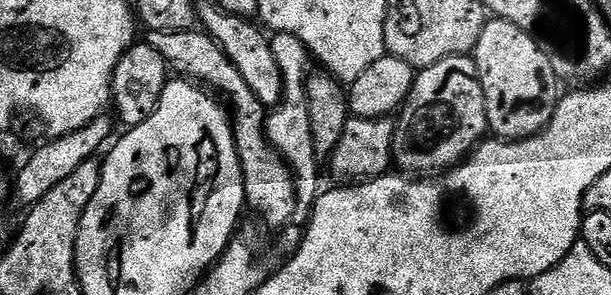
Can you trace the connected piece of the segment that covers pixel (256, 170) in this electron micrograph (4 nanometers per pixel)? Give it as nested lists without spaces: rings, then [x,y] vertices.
[[[203,29],[148,31],[146,41],[151,47],[158,49],[158,53],[162,53],[169,68],[177,76],[187,77],[200,85],[207,85],[217,96],[223,97],[226,103],[228,98],[232,131],[236,135],[236,148],[244,174],[244,198],[247,206],[251,210],[253,207],[266,222],[283,228],[285,226],[283,223],[298,211],[296,180],[287,161],[273,149],[272,142],[268,140],[266,108],[262,105],[262,101],[258,101],[254,89],[246,85],[246,80],[242,78],[242,73],[238,73],[234,61],[226,57],[224,50]]]

